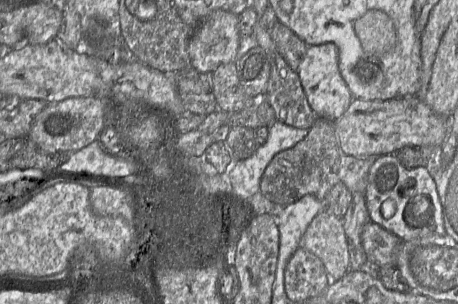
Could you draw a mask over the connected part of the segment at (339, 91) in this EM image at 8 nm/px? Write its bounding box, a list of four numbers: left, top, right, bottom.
[297,42,353,122]

